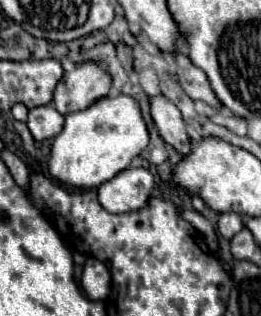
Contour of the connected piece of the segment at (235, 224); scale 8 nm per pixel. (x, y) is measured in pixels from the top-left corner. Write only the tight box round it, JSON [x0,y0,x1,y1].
[217,213,243,241]

